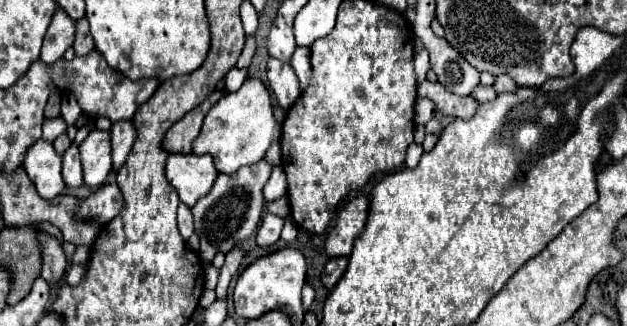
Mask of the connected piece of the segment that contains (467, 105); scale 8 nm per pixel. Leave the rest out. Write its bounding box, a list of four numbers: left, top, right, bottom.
[418,81,478,119]

